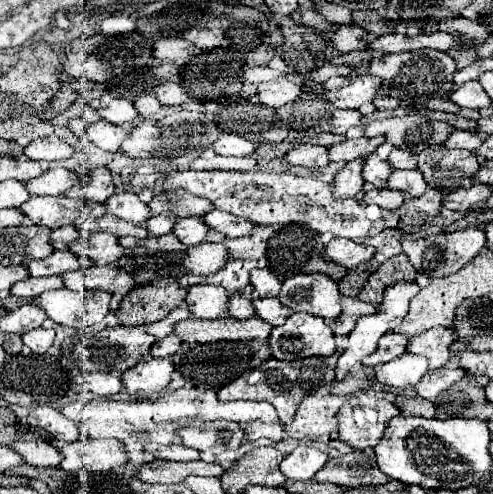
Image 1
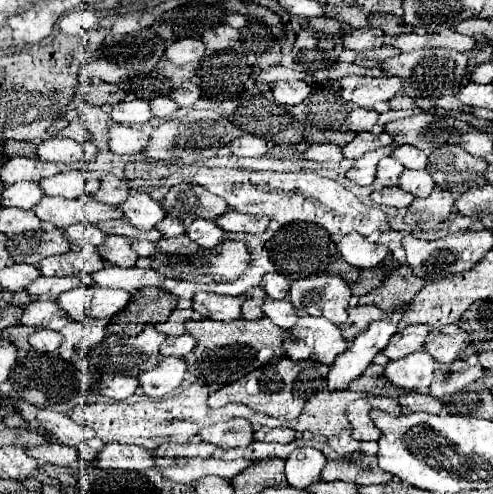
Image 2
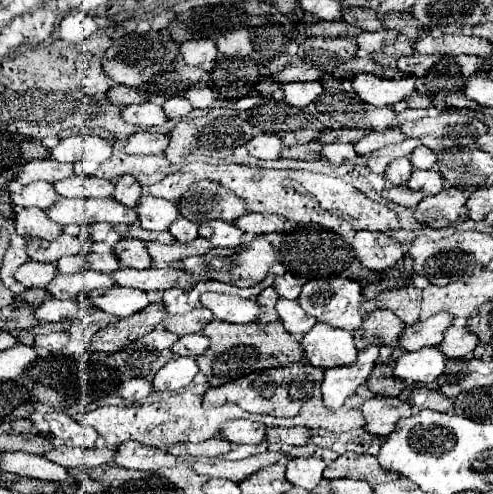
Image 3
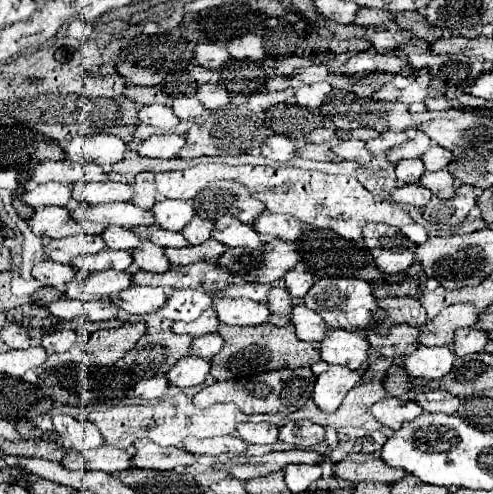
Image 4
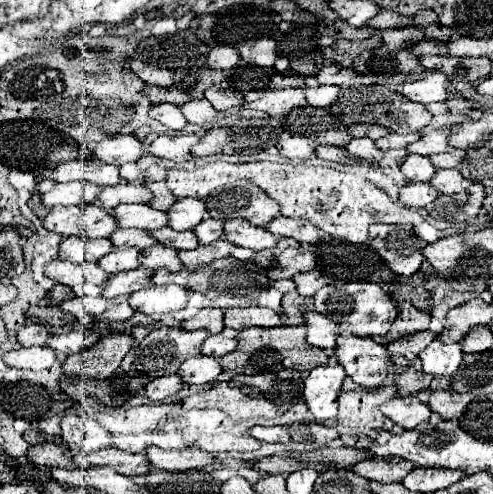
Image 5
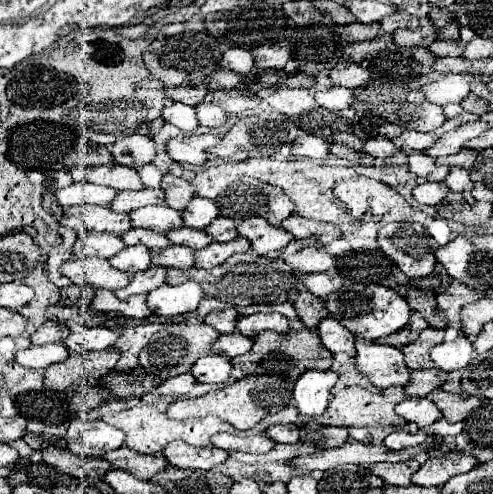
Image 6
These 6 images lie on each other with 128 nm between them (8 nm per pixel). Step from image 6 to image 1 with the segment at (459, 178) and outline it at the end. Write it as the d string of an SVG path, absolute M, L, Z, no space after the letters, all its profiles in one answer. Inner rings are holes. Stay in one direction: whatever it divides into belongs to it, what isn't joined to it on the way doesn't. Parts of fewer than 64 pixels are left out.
M394 170L388 178L388 188L404 192L404 196L416 198L426 192L428 184L418 170Z

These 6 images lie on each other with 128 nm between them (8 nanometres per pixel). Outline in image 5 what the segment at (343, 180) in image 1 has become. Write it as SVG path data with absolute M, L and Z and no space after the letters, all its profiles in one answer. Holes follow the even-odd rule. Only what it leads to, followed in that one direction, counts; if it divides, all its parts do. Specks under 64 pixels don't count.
M448 128L430 132L430 134L422 136L418 142L406 146L406 150L414 152L414 154L422 154L422 156L430 156L430 154L436 154L436 152L446 152L450 148L448 146L448 134L450 134Z

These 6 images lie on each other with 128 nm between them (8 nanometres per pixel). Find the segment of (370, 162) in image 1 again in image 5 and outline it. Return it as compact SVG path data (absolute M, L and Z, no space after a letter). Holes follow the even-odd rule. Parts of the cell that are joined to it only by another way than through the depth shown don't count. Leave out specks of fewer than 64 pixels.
M408 154L404 158L400 170L408 182L428 182L436 172L432 162L424 156L418 156L418 154Z

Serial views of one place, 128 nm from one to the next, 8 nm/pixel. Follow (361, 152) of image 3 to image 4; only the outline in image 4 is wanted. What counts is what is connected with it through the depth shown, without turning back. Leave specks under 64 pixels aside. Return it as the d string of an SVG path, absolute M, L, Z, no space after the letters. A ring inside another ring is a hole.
M382 132L374 140L368 140L366 148L370 152L386 152L386 150L390 150L390 148L394 148L394 146L398 146L402 142L408 142L408 140L410 140L410 136L406 132L400 132L400 134L396 134L396 132Z

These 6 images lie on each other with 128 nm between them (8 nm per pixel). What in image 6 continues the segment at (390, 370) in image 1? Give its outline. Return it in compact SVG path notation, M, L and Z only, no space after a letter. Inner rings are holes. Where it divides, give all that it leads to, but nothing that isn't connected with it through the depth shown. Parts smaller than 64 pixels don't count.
M458 336L452 342L442 342L436 348L432 348L430 360L434 362L434 368L452 372L470 364L472 350L472 342L466 336Z

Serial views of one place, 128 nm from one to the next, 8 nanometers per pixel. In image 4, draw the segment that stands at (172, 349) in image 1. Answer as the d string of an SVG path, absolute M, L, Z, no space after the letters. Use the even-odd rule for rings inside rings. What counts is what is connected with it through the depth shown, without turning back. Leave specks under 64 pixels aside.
M204 334L204 336L198 336L192 340L192 348L188 354L210 360L216 352L220 352L222 346L224 346L224 340L218 334Z

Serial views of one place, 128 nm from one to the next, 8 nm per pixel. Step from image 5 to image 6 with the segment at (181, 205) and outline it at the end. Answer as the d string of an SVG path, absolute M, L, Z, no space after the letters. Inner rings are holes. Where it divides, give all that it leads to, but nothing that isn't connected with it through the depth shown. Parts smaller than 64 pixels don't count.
M196 196L182 210L182 216L184 216L184 226L202 230L202 228L206 228L218 216L218 208L216 208L216 204L212 200Z

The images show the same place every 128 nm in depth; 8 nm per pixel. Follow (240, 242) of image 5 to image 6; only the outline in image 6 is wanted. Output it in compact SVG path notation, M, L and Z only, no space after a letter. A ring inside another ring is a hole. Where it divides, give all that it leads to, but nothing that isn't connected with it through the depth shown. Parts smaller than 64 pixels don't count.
M246 218L236 226L238 236L246 238L252 250L260 256L276 256L292 238L286 230L270 226L264 218Z

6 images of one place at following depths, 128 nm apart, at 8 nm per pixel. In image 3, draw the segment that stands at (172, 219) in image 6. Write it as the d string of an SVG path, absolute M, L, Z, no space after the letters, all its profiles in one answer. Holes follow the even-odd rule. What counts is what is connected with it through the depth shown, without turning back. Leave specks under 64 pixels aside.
M60 198L58 204L46 210L46 214L60 226L64 224L88 226L92 222L134 224L138 220L132 208L126 208L124 204L118 204L112 198L80 198L80 200Z

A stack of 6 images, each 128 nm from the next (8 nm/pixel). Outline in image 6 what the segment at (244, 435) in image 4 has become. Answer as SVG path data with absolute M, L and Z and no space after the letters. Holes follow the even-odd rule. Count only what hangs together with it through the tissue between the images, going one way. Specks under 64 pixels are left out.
M282 424L282 426L270 426L264 430L264 434L274 440L274 442L282 442L282 444L296 444L300 434L298 434L298 426L296 424Z

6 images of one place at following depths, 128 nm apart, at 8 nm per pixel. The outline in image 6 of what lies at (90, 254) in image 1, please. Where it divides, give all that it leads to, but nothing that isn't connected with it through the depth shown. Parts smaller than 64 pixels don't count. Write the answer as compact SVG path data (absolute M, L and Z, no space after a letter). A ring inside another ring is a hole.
M168 246L164 250L152 250L152 266L188 270L194 266L194 250L188 246Z

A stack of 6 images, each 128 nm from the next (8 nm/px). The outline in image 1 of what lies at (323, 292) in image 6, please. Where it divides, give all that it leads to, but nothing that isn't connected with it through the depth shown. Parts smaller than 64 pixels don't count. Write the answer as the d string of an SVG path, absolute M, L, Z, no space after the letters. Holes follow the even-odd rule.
M252 270L250 284L254 288L254 296L258 296L258 298L276 296L280 292L280 280L270 270Z

